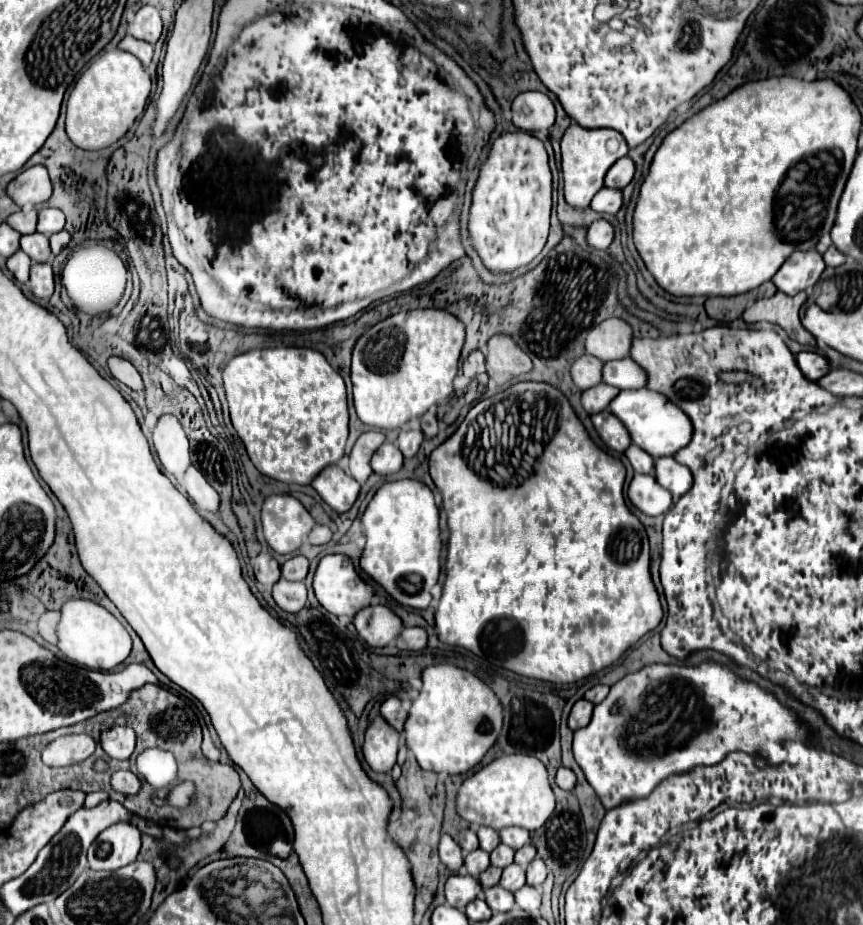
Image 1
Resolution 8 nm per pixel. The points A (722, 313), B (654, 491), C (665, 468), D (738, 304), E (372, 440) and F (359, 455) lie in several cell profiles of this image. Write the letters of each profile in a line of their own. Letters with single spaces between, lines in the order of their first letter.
A D
B
C
E F

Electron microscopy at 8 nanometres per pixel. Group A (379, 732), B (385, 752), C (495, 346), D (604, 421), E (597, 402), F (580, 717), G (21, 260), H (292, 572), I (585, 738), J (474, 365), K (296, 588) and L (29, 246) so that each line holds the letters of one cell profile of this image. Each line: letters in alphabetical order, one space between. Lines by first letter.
A B
C
D
E
F
G
H
I
J
K
L

